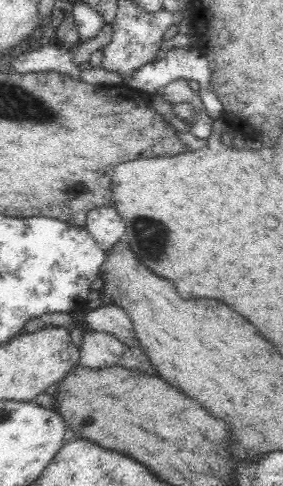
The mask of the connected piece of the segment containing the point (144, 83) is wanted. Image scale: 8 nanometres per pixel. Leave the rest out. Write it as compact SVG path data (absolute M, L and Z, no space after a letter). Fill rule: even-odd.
M185 47L172 48L166 51L165 58L155 60L148 67L139 67L131 79L124 79L123 83L129 86L131 89L143 94L150 95L155 94L157 91L163 89L165 85L169 85L171 81L177 81L177 79L193 79L193 81L199 82L199 96L201 97L205 109L208 110L210 117L214 120L222 117L224 107L221 105L221 101L217 99L217 95L212 91L210 87L210 67L207 58L199 48L186 49Z

